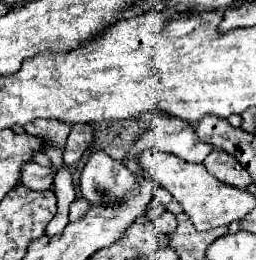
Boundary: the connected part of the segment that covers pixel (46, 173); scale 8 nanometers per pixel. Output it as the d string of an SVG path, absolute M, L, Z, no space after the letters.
M29 163L23 169L21 183L25 183L33 191L47 191L53 187L53 171L47 167L41 167L37 163Z

